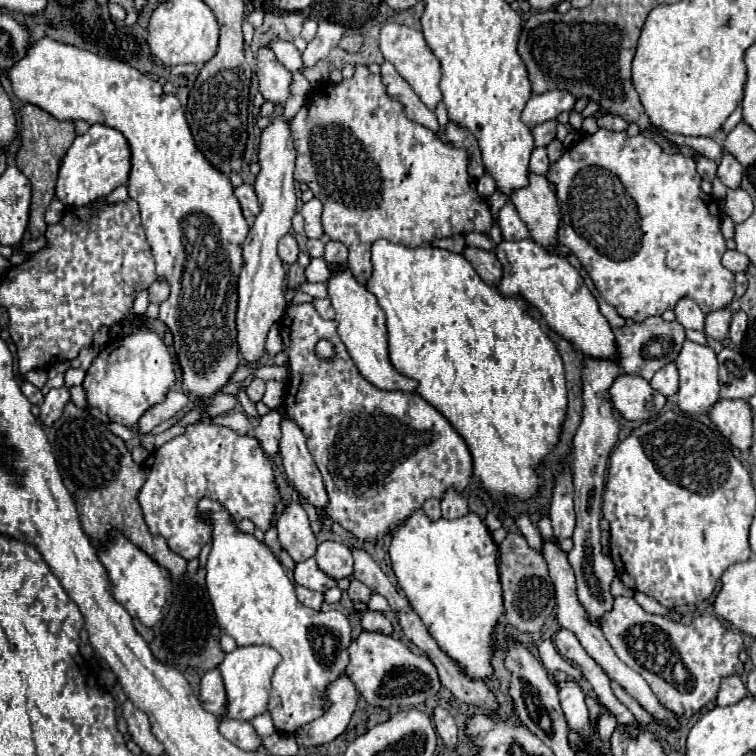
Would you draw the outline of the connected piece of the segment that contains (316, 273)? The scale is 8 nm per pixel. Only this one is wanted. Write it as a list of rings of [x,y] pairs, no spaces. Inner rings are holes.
[[[312,259],[310,265],[306,267],[304,275],[310,283],[326,283],[330,277],[330,271],[328,271],[328,265],[324,259]]]

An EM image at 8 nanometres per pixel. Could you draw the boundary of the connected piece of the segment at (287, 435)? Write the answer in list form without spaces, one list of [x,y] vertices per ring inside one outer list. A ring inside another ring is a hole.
[[[282,411],[282,439],[280,455],[288,479],[298,489],[298,493],[314,505],[318,511],[324,511],[328,505],[328,493],[324,489],[324,479],[306,447],[306,437],[296,423],[292,423]]]

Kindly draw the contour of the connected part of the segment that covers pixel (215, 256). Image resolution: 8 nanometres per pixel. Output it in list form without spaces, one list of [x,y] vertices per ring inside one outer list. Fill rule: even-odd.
[[[42,37],[30,43],[26,55],[18,59],[6,73],[14,95],[22,103],[32,103],[58,121],[84,119],[90,125],[102,123],[114,127],[128,139],[132,149],[128,193],[140,205],[142,225],[156,259],[156,275],[170,285],[170,297],[160,303],[158,319],[172,331],[172,345],[182,369],[182,391],[194,399],[212,399],[218,391],[222,391],[238,367],[236,285],[242,269],[242,243],[248,235],[248,225],[230,179],[220,175],[220,171],[216,171],[204,159],[204,155],[200,155],[200,151],[196,151],[180,101],[174,95],[166,95],[158,81],[142,75],[128,63],[106,59],[96,53]]]

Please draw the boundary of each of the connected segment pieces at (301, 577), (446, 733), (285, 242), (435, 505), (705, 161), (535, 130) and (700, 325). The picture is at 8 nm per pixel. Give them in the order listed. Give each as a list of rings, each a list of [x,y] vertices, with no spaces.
[[[314,557],[306,559],[304,563],[298,563],[294,569],[294,579],[298,585],[314,589],[314,591],[328,591],[332,587],[336,587],[336,579],[332,579],[330,575],[326,575]]]
[[[434,707],[434,713],[432,713],[432,723],[438,731],[438,735],[444,739],[444,745],[446,747],[454,747],[456,745],[456,723],[454,723],[454,717],[450,715],[448,709],[444,707]]]
[[[290,233],[284,235],[284,237],[280,239],[280,245],[278,245],[278,257],[280,257],[284,263],[292,265],[292,263],[296,263],[298,253],[300,253],[300,249],[298,249],[298,243],[296,243],[294,235],[290,235]]]
[[[428,499],[422,505],[422,511],[428,515],[430,521],[438,521],[440,519],[440,501],[438,499]]]
[[[700,155],[700,159],[696,159],[696,169],[698,169],[698,173],[700,173],[702,179],[706,179],[706,181],[712,183],[714,177],[716,177],[716,169],[718,169],[718,165],[716,165],[714,161],[710,161],[708,157]]]
[[[544,121],[532,127],[532,135],[534,135],[536,147],[546,147],[556,137],[556,121]]]
[[[684,297],[676,303],[674,307],[676,313],[676,321],[684,327],[684,329],[704,329],[704,313],[700,311],[700,307],[696,305],[696,301]]]

